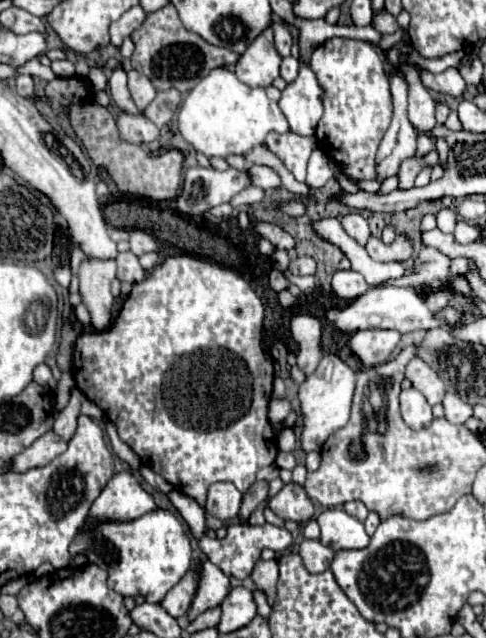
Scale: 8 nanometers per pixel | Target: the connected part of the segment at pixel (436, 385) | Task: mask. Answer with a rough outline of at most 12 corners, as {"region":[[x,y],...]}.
{"region":[[421,359],[409,361],[405,377],[437,405],[443,381]]}

